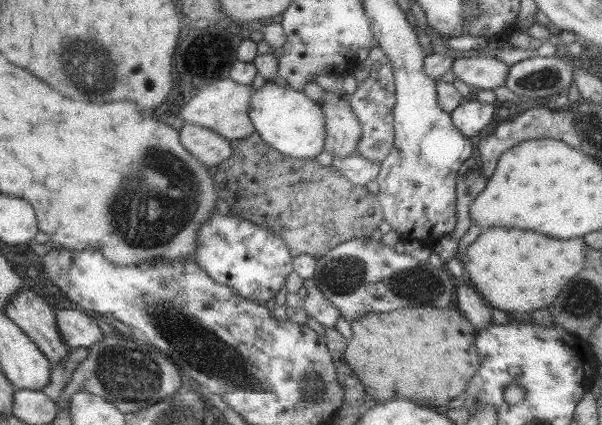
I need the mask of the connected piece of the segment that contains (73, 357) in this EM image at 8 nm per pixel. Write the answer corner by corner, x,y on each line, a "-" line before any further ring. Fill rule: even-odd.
86,347
72,349
60,361
51,364
48,383
44,384
41,392
54,404
56,404
58,395
62,393
64,386
71,381
74,369
86,357
86,354

